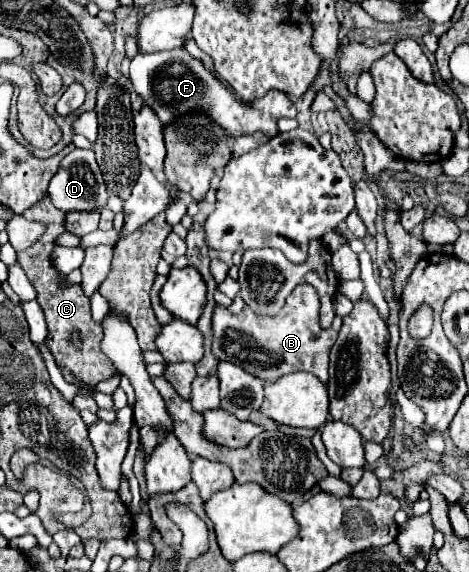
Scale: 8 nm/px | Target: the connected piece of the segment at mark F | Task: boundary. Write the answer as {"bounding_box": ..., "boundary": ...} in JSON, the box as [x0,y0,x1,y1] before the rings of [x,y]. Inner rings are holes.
{"bounding_box":[131,48,297,138],"boundary":[[[185,48],[137,54],[131,60],[131,82],[143,104],[149,106],[163,124],[171,124],[181,116],[203,112],[211,118],[211,122],[219,124],[229,136],[263,132],[271,138],[279,134],[277,130],[279,118],[295,118],[297,114],[291,98],[279,90],[269,90],[269,94],[251,102],[241,100],[209,68],[205,68],[201,60],[193,58]]]}

